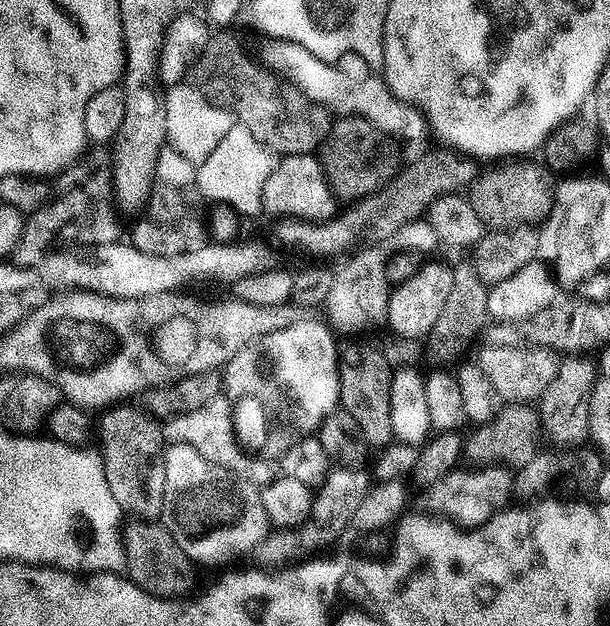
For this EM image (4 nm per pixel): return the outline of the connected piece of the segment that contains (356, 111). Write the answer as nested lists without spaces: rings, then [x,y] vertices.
[[[273,38],[265,43],[263,61],[278,74],[292,81],[304,93],[305,98],[327,108],[333,115],[359,116],[370,120],[374,128],[401,143],[420,142],[430,134],[430,123],[423,112],[406,100],[396,98],[383,77],[368,76],[372,78],[360,79],[352,74],[343,74],[339,65],[318,60],[318,56],[309,52],[307,47],[294,45],[281,38]]]

